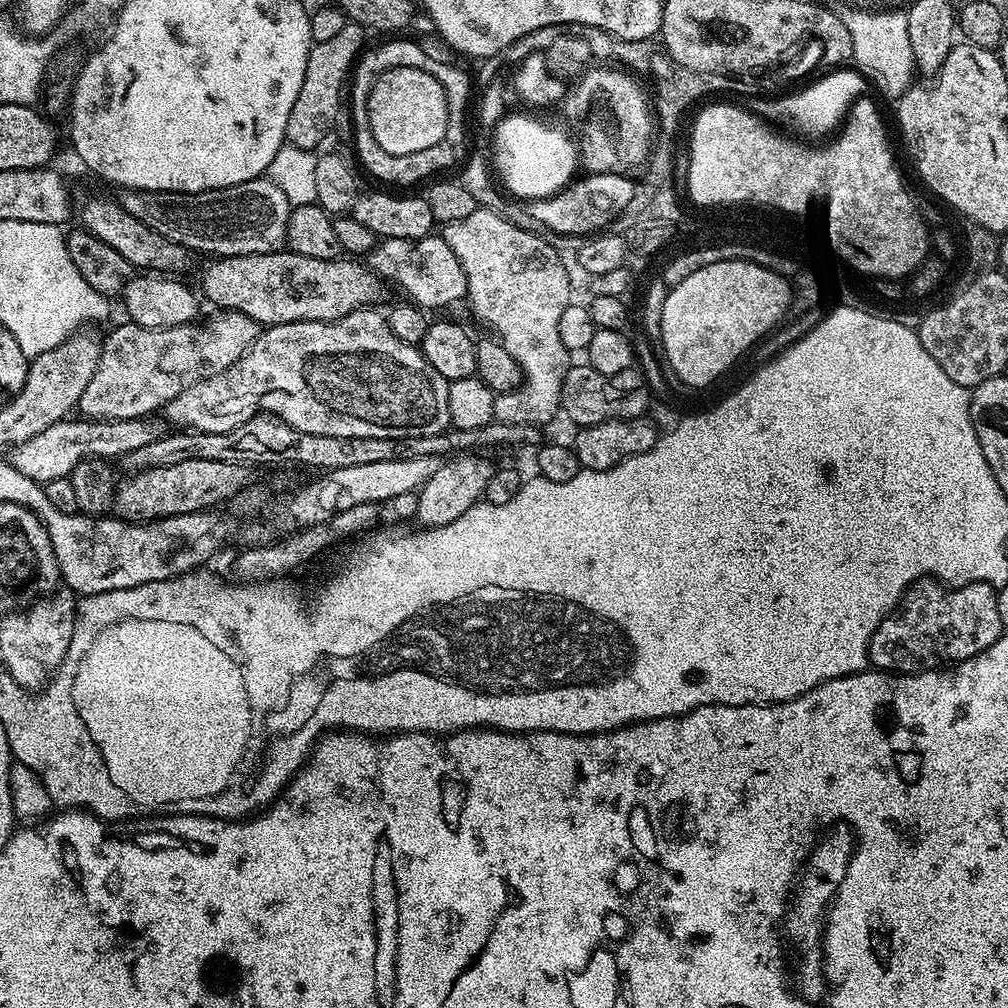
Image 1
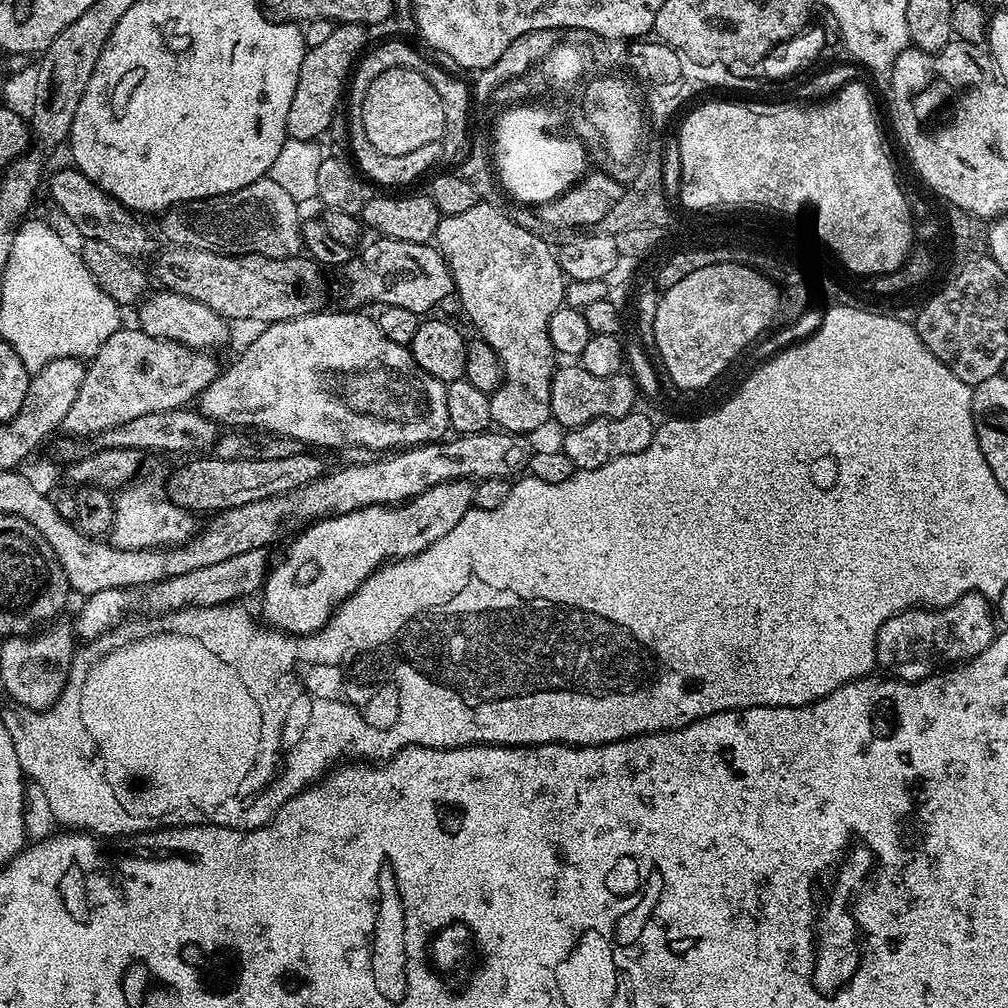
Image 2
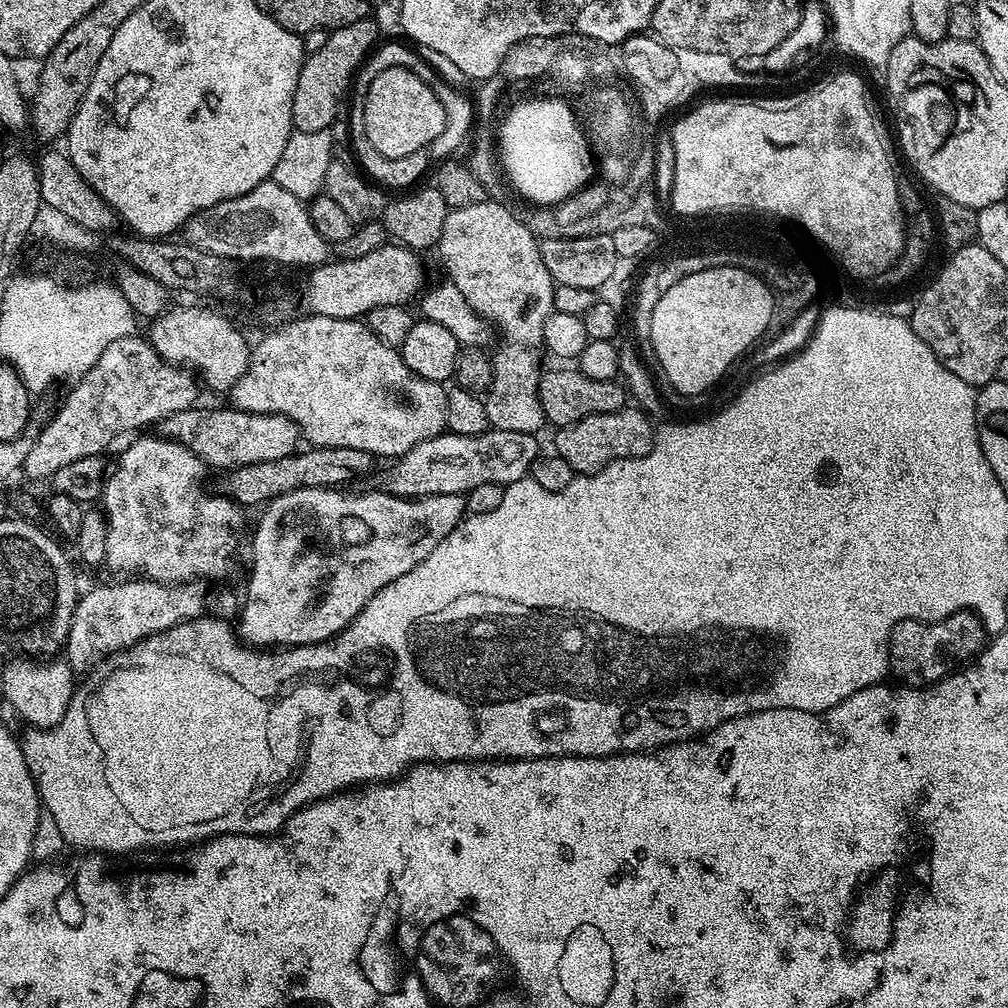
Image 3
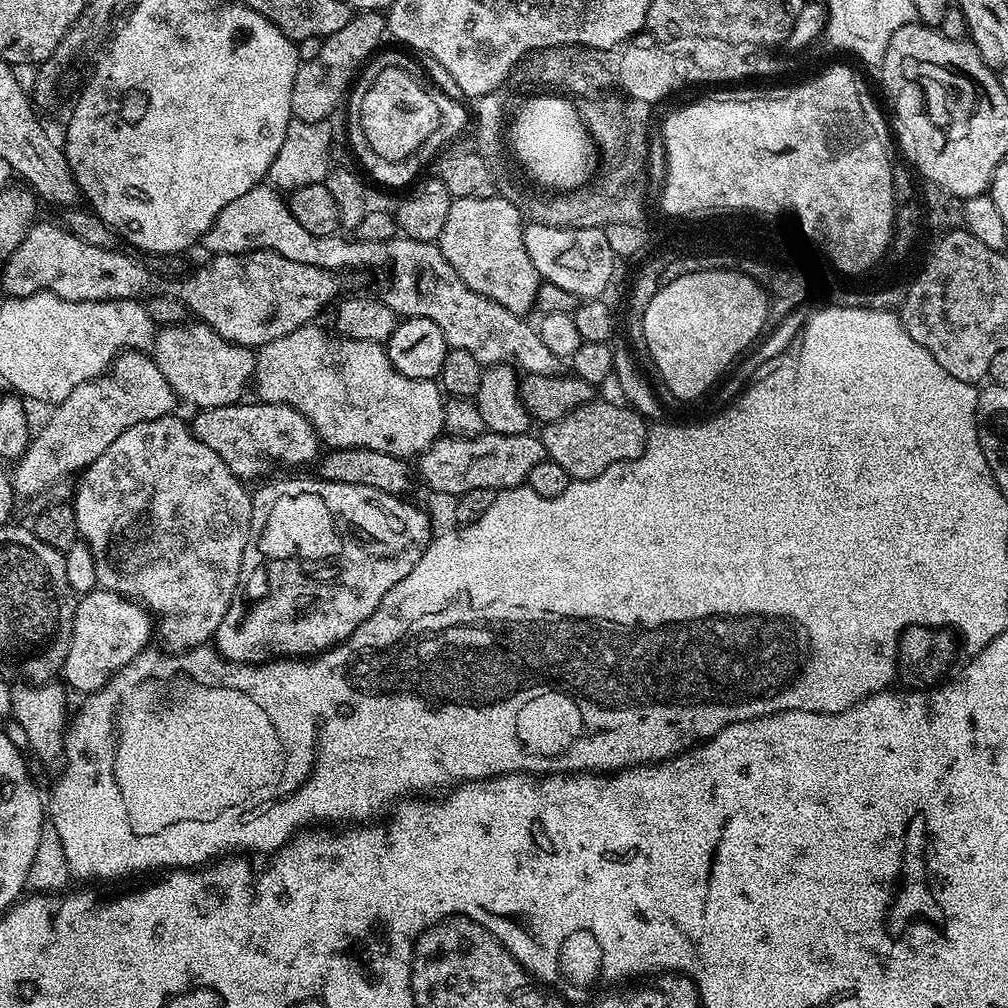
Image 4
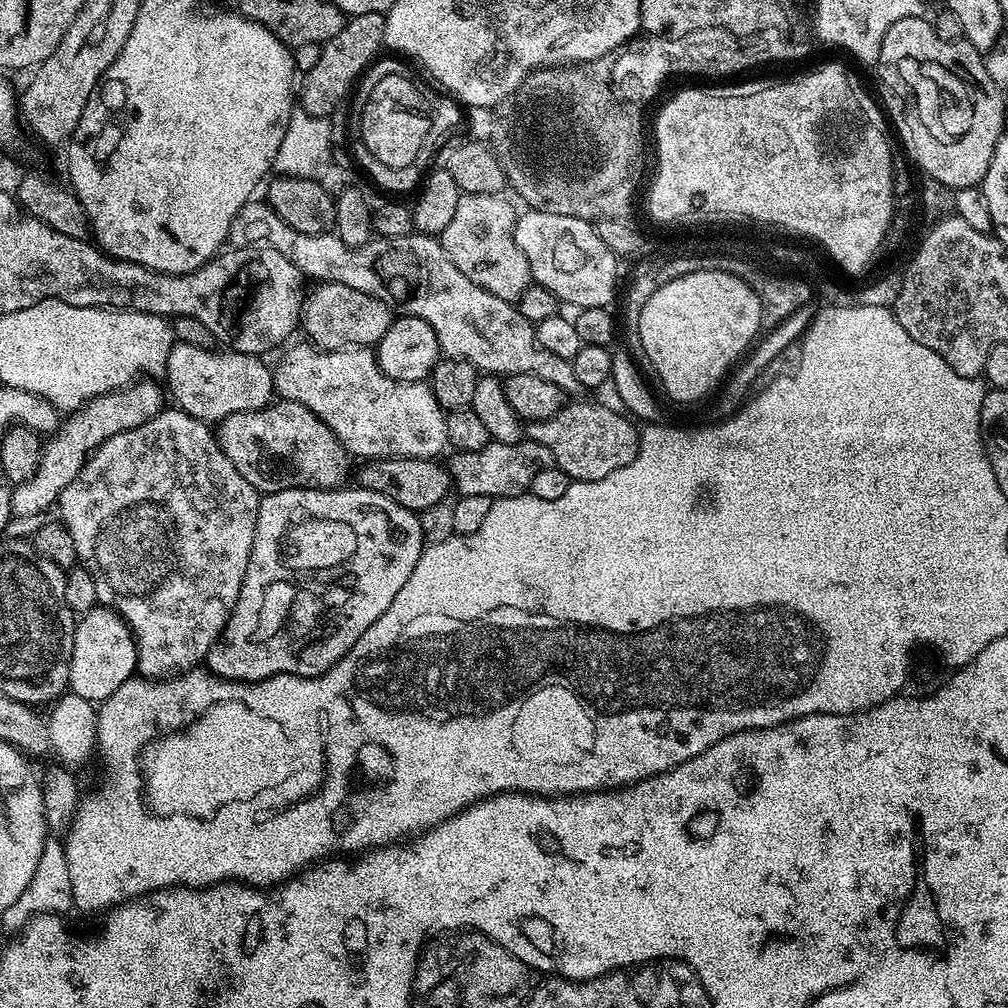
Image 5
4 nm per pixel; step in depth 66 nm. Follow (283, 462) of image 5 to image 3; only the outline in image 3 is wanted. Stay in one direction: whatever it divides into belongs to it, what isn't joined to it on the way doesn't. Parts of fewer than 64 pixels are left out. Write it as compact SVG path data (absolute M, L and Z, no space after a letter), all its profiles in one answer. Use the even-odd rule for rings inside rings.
M193 406L178 410L155 423L154 428L165 440L173 440L186 446L205 465L223 470L241 468L258 462L274 462L274 458L286 458L297 451L302 437L300 429L290 418L269 412L244 412L241 408L200 408Z

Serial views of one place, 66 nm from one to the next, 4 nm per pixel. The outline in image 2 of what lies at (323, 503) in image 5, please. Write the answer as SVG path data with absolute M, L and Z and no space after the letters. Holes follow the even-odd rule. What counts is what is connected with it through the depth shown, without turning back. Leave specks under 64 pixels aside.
M451 480L450 482L442 482L438 486L434 486L430 490L426 490L422 494L418 494L403 504L395 506L385 506L383 504L375 504L369 508L359 508L353 512L343 512L340 516L331 515L325 519L315 521L303 530L297 531L296 536L288 544L288 549L284 552L284 557L280 561L271 565L270 571L266 576L262 589L262 597L264 596L264 616L263 619L267 621L271 627L289 633L294 636L310 636L320 628L326 626L326 622L332 613L344 603L346 598L350 598L358 590L358 586L362 586L362 582L366 582L366 578L370 578L370 574L374 574L380 568L384 567L385 563L391 561L393 558L398 560L405 560L407 556L417 556L422 550L429 548L434 542L438 542L438 538L442 538L446 534L450 534L450 530L454 530L454 526L458 526L458 522L462 522L464 515L473 507L472 489L474 487L473 481L470 480Z

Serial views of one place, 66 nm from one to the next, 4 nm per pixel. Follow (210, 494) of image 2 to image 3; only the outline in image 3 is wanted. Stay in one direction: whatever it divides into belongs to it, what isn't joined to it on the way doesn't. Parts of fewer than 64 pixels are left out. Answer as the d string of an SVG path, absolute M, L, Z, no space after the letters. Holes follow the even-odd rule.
M350 446L305 447L286 458L274 458L274 462L247 464L227 473L223 491L241 506L263 506L276 496L299 488L340 488L350 480L356 480L371 470L374 457L366 450L350 450Z

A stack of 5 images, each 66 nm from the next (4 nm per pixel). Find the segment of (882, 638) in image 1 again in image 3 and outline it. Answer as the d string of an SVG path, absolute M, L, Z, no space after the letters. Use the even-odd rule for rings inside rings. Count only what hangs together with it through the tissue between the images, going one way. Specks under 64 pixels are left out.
M955 612L931 622L903 620L894 626L888 639L888 667L891 675L900 679L897 681L927 686L971 661L985 644L986 633L975 612Z

